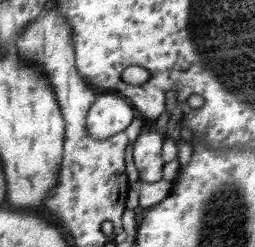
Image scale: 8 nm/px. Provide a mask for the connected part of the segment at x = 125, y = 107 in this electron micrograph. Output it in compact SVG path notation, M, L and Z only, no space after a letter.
M102 94L87 113L87 132L94 139L107 139L134 121L134 109L116 94Z

